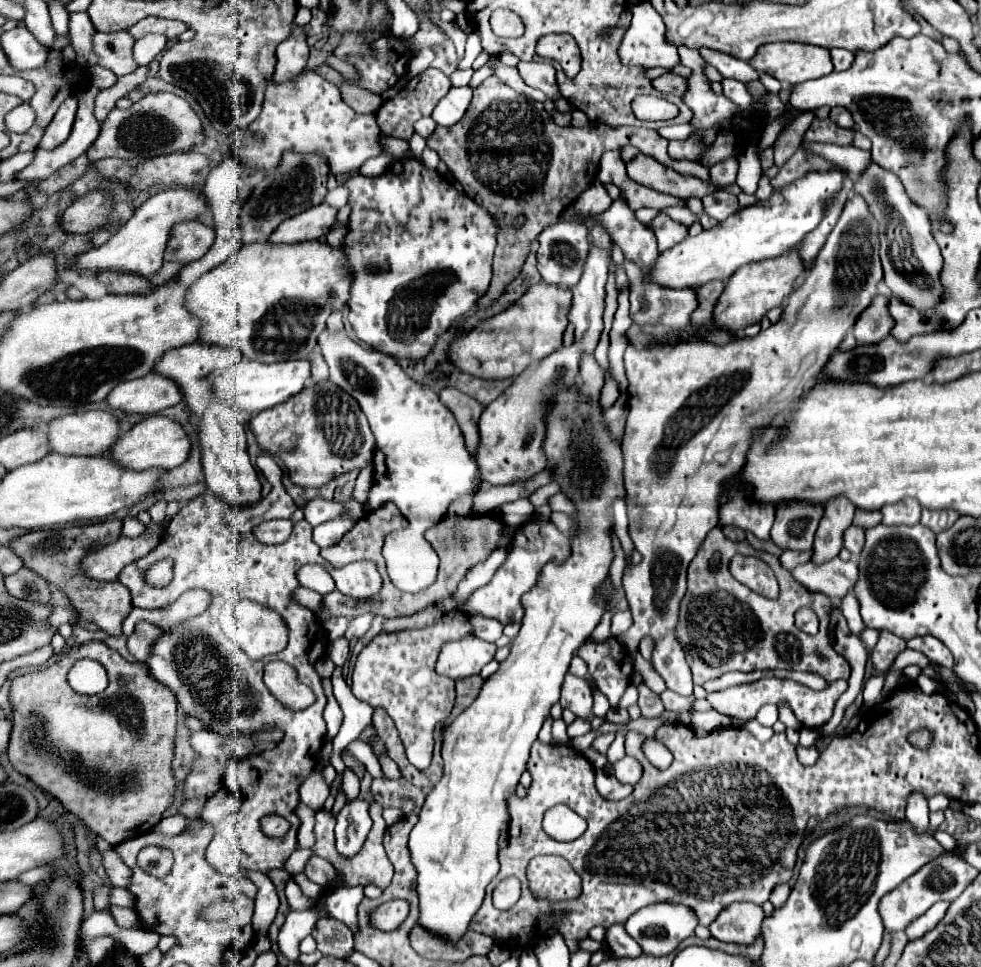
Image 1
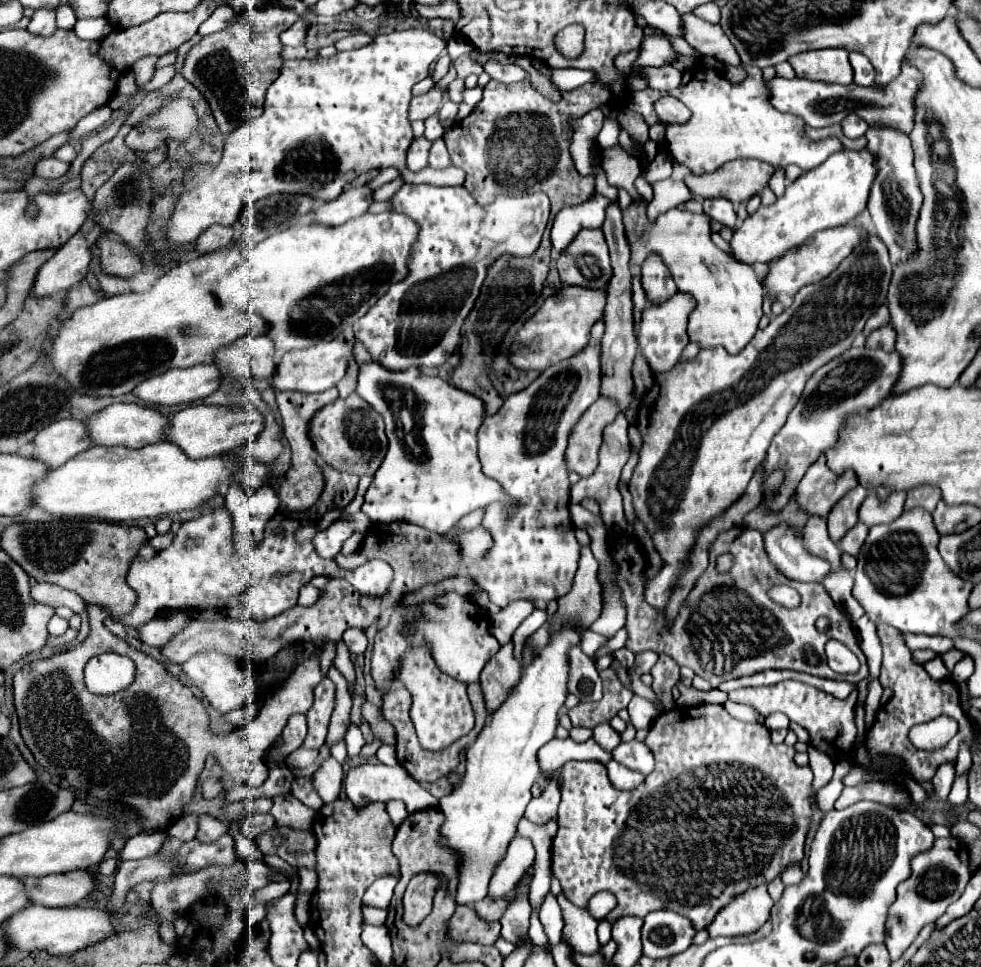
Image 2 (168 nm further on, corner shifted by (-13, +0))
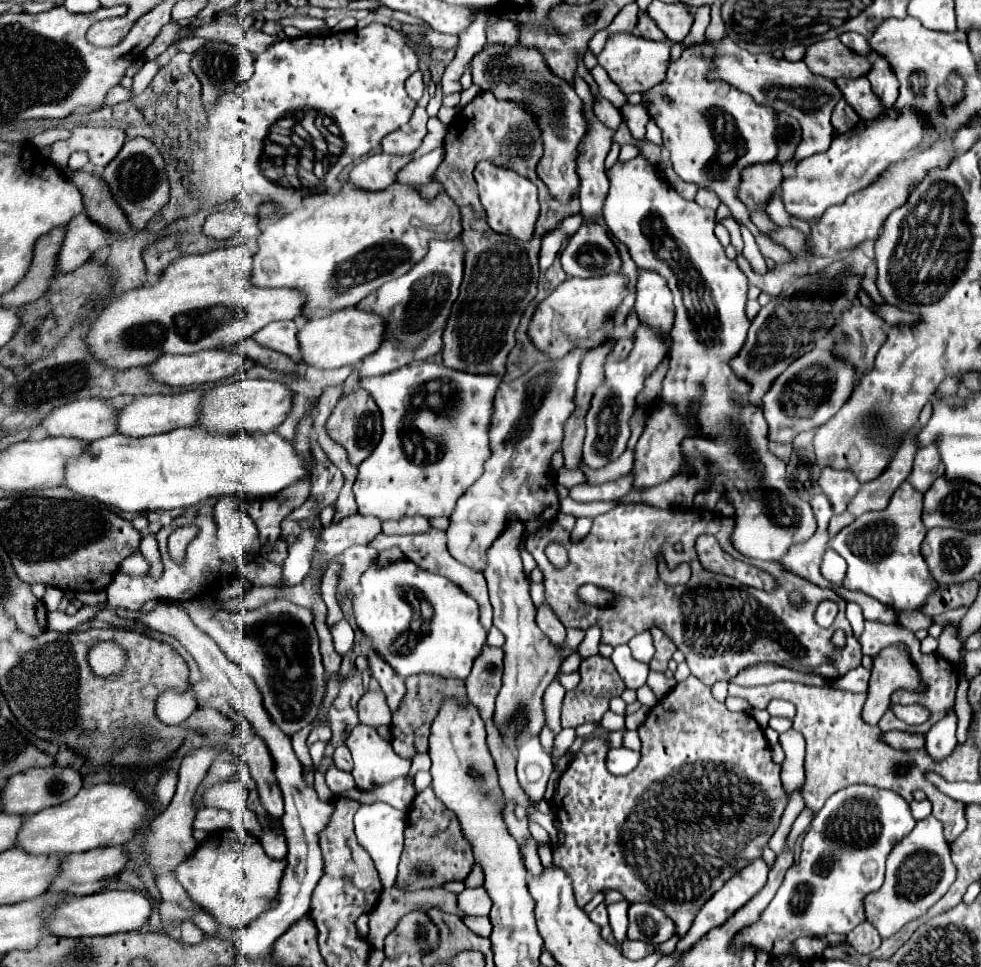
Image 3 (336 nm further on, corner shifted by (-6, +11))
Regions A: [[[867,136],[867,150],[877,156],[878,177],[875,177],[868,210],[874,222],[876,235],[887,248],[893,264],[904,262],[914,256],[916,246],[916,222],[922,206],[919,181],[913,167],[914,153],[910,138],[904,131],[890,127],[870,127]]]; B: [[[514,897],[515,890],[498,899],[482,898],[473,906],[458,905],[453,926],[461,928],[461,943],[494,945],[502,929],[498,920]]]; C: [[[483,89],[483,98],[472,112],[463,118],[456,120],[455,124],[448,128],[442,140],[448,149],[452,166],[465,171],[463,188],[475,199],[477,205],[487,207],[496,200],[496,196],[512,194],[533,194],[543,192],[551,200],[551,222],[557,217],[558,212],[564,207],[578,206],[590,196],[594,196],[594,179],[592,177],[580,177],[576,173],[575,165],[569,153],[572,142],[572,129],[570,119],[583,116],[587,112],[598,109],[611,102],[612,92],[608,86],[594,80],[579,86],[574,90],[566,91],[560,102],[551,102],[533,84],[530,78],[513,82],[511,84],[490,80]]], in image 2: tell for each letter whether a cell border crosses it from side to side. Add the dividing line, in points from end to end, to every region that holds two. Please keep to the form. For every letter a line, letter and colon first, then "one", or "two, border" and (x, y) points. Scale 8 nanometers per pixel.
A: one
B: two, border (473, 906), (473, 909), (485, 920), (497, 921)
C: one

